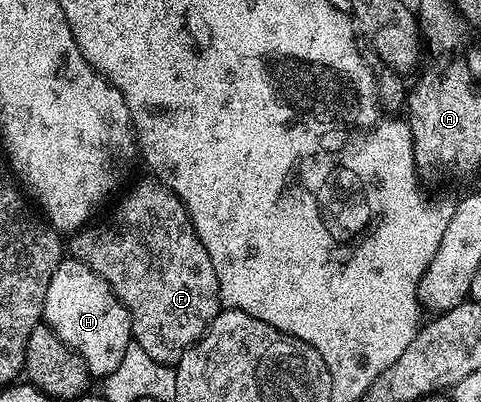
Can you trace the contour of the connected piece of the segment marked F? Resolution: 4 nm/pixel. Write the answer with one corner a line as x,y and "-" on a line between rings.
159,180
140,182
120,203
105,222
97,221
71,235
71,257
85,262
110,284
118,300
128,310
132,337
154,360
175,364
188,349
208,331
208,325
222,309
220,285
210,264
210,256
198,240
182,200

